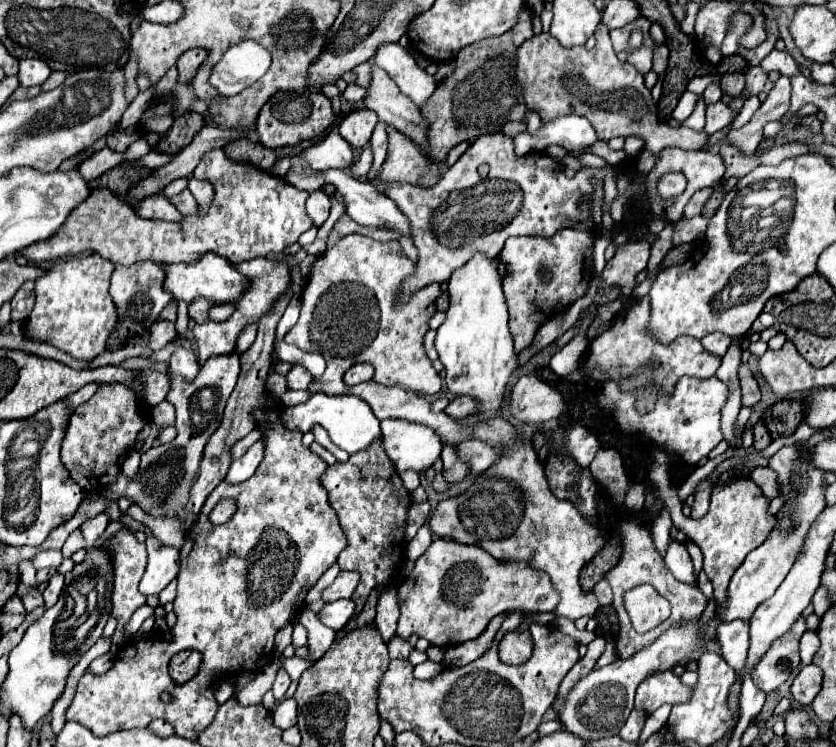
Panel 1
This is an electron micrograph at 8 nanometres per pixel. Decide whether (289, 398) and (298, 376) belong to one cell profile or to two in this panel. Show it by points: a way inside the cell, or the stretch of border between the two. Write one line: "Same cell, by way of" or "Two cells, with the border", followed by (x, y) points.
Two cells, with the border (289, 388), (293, 390), (309, 391)

